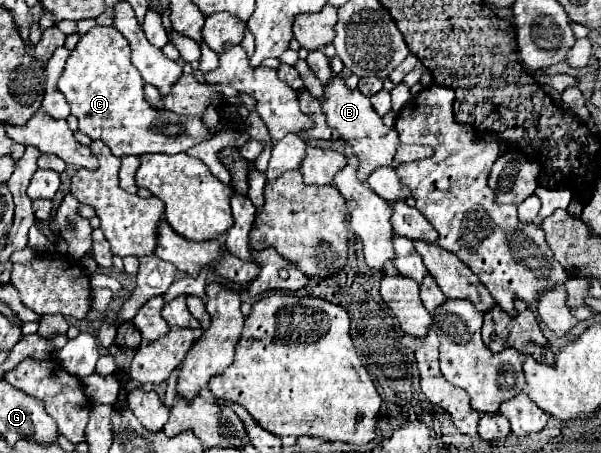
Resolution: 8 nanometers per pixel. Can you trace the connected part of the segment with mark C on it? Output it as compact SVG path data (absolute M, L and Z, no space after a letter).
M95 26L80 36L59 78L59 92L79 120L79 130L91 140L105 142L113 156L127 154L179 154L211 136L201 118L177 116L169 110L155 110L143 98L143 78L131 64L131 50L115 28Z

